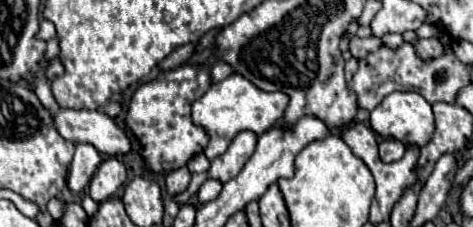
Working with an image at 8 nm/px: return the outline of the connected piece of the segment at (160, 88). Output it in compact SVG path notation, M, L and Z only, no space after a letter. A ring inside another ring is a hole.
M180 65L176 69L160 71L154 81L148 81L134 91L126 111L126 127L139 144L146 169L154 173L172 171L184 167L196 153L204 151L210 137L206 129L194 125L190 107L206 89L210 89L210 85L208 65Z

